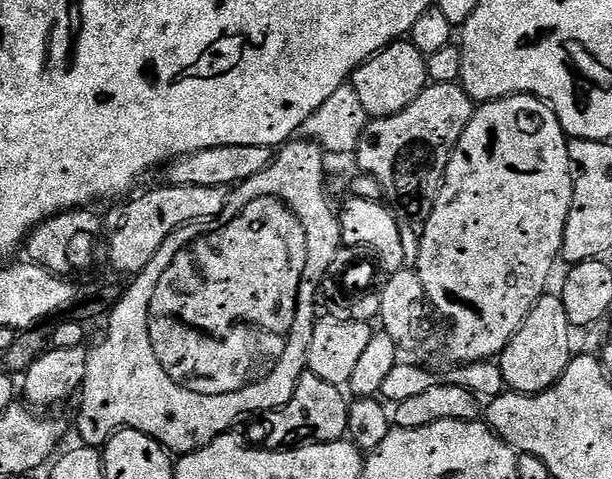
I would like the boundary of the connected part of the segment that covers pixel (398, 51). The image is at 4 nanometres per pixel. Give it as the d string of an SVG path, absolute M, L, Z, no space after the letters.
M403 39L393 41L387 49L381 49L375 57L368 58L354 72L352 84L356 96L364 106L367 118L396 115L404 111L404 107L408 107L408 103L412 103L412 99L420 95L420 91L426 89L430 81L426 58L427 54L421 53L409 39Z

